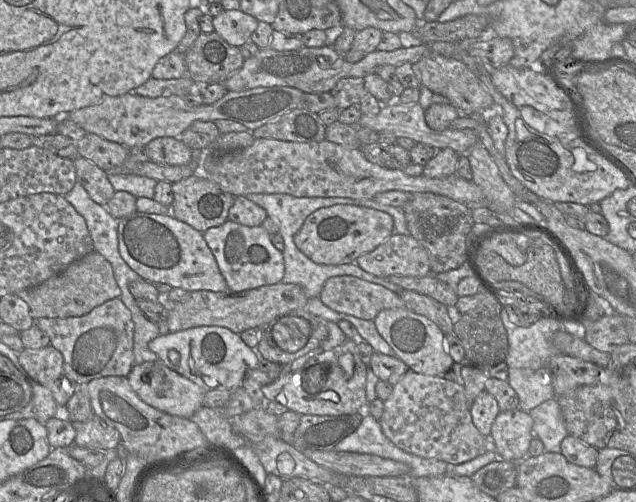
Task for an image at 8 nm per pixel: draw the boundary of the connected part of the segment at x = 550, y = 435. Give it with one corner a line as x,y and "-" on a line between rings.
552,398
529,411
533,418
534,437
539,438
547,452
560,453
561,442
569,435
561,408

